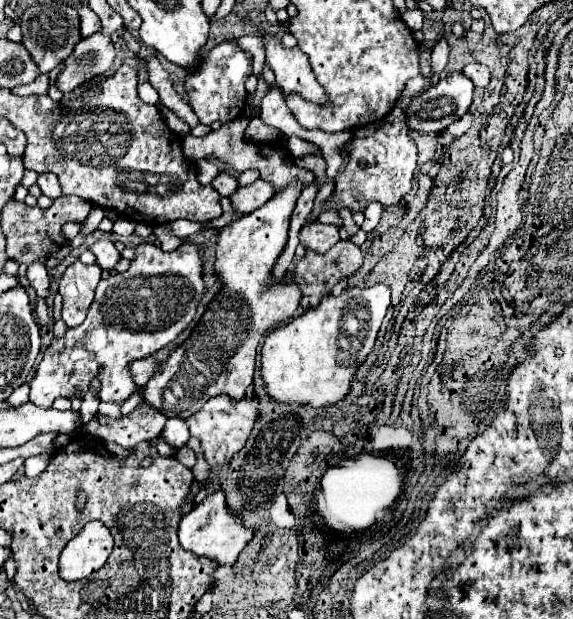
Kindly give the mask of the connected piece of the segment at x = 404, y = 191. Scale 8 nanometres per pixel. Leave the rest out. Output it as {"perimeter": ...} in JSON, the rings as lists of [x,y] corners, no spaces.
{"perimeter":[[[404,119],[396,123],[372,123],[370,127],[362,127],[354,133],[354,139],[348,147],[348,165],[342,173],[336,175],[336,185],[332,195],[312,209],[308,223],[316,221],[316,217],[328,209],[346,207],[350,213],[364,211],[370,203],[378,201],[384,209],[396,207],[412,189],[412,177],[416,169],[416,143],[410,137],[410,127]]]}

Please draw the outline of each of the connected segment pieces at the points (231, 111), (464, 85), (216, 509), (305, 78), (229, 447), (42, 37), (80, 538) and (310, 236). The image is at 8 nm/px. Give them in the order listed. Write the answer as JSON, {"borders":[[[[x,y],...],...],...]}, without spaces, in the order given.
{"borders":[[[[224,41],[218,47],[214,47],[204,57],[200,67],[186,77],[186,93],[200,123],[212,125],[242,117],[246,107],[244,83],[250,75],[252,75],[252,55],[244,51],[236,41]]],[[[450,73],[450,75],[442,77],[436,85],[432,85],[428,91],[424,91],[408,101],[402,99],[400,105],[402,105],[404,113],[408,113],[408,107],[412,109],[412,129],[424,131],[424,133],[440,133],[450,123],[458,121],[464,115],[464,109],[470,107],[470,103],[472,103],[472,93],[474,93],[474,83],[464,73]]],[[[222,489],[210,493],[202,503],[198,503],[180,523],[180,545],[200,557],[216,559],[220,565],[234,565],[240,551],[248,545],[248,541],[254,537],[254,529],[246,527],[240,513],[234,513],[226,505],[226,495]]],[[[258,33],[264,41],[266,63],[276,75],[276,85],[286,95],[302,95],[302,99],[318,105],[326,105],[326,91],[322,91],[316,75],[306,59],[306,55],[298,47],[284,47],[282,41],[272,33]]],[[[218,395],[206,401],[206,405],[196,415],[188,417],[186,423],[190,427],[190,435],[202,441],[202,453],[208,465],[212,469],[218,469],[220,465],[228,463],[244,447],[256,419],[258,419],[258,399],[256,397],[252,397],[250,401],[242,399],[234,405],[226,395]]],[[[36,3],[28,7],[22,15],[22,33],[24,33],[24,47],[30,51],[38,67],[38,75],[42,75],[42,73],[50,73],[62,59],[66,59],[66,55],[70,55],[72,47],[78,43],[80,19],[76,9],[68,5]]],[[[102,521],[86,523],[60,555],[60,577],[64,581],[86,579],[106,563],[112,547],[114,537]]],[[[324,223],[304,225],[300,231],[300,241],[304,243],[304,247],[310,247],[316,253],[326,253],[330,247],[334,247],[340,241],[338,227]]]]}

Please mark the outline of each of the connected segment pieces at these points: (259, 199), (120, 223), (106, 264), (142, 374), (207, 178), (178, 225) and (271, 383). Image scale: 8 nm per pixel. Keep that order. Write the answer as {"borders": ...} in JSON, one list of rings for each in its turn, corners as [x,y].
{"borders":[[[[258,179],[258,181],[254,181],[248,187],[240,187],[234,195],[230,195],[230,201],[232,201],[236,211],[252,213],[254,209],[262,207],[268,199],[272,199],[274,193],[276,191],[274,191],[272,183],[268,183],[264,179]]],[[[120,217],[120,219],[114,223],[114,229],[112,229],[112,231],[114,231],[116,235],[124,235],[124,237],[128,237],[128,235],[134,233],[134,227],[136,227],[134,221]]],[[[100,239],[98,243],[94,243],[90,247],[90,251],[96,255],[96,263],[102,267],[102,269],[108,269],[108,271],[114,271],[116,263],[122,259],[120,257],[120,251],[114,247],[112,241],[108,239]]],[[[146,357],[146,359],[140,359],[140,361],[132,363],[130,371],[132,371],[134,383],[140,385],[140,387],[144,387],[152,379],[152,375],[154,375],[154,371],[158,367],[160,367],[160,361],[156,361],[154,357]]],[[[208,159],[198,161],[198,167],[200,167],[198,181],[200,181],[202,185],[210,185],[210,183],[212,183],[212,179],[214,179],[214,177],[220,173],[220,169],[218,169],[214,163],[210,163]]],[[[172,221],[170,227],[172,227],[174,235],[178,235],[178,237],[188,237],[192,233],[200,233],[204,229],[212,229],[210,223],[192,223],[192,221]]],[[[380,283],[364,289],[346,289],[338,297],[324,297],[316,309],[280,325],[262,345],[262,381],[266,395],[276,403],[330,407],[340,403],[354,381],[358,367],[374,347],[382,319],[390,307],[390,287]]]]}

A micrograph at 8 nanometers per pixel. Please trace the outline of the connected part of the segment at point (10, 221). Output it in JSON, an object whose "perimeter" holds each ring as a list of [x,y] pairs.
{"perimeter":[[[62,195],[58,199],[58,203],[52,205],[52,211],[42,211],[38,207],[28,207],[24,203],[18,203],[16,199],[12,199],[4,211],[2,211],[2,229],[6,235],[6,253],[8,259],[14,259],[18,263],[34,263],[34,261],[42,261],[44,267],[50,271],[52,267],[56,267],[60,261],[64,261],[70,255],[70,241],[64,237],[62,241],[62,225],[70,223],[70,221],[84,221],[90,213],[92,205],[74,197],[74,195]]]}

